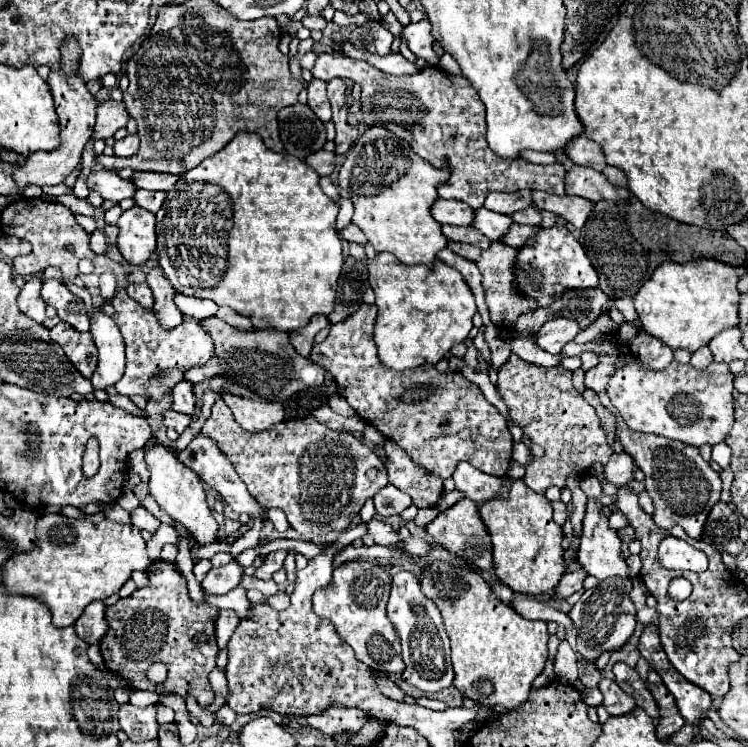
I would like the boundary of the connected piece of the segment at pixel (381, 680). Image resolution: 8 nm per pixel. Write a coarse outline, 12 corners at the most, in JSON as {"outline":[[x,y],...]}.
{"outline":[[375,677],[385,697],[401,701],[405,693],[389,679]]}

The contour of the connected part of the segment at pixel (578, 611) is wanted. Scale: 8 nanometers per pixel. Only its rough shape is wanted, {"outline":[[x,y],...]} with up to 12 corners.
{"outline":[[605,579],[573,605],[577,653],[597,661],[635,631],[631,579]]}

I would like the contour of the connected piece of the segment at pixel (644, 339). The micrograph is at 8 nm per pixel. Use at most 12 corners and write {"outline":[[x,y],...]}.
{"outline":[[639,331],[631,351],[647,367],[663,369],[673,361],[673,349]]}

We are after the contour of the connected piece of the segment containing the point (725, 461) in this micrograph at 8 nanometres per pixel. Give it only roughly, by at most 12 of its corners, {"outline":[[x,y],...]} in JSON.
{"outline":[[725,443],[713,447],[711,457],[721,469],[729,467],[731,449]]}

